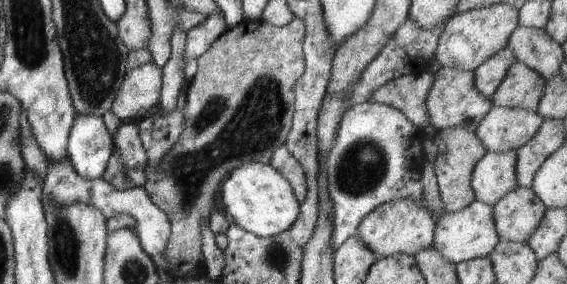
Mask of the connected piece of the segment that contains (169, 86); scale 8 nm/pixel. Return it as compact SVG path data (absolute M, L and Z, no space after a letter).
M178 29L171 38L171 55L168 62L162 67L163 85L157 105L158 110L170 112L176 108L185 78L183 67L184 49L187 31Z

